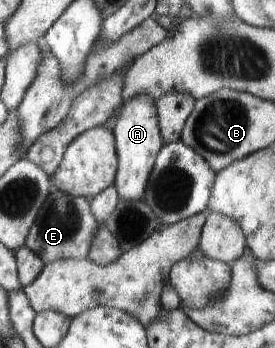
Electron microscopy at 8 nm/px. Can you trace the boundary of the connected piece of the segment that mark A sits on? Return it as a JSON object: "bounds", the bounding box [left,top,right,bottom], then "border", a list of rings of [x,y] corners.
{"bounds":[113,96,161,201],"border":[[[147,96],[123,102],[122,110],[114,125],[114,139],[117,141],[118,171],[113,185],[120,200],[143,201],[148,189],[148,180],[154,171],[157,153],[161,151],[161,128],[155,113],[154,101]]]}

